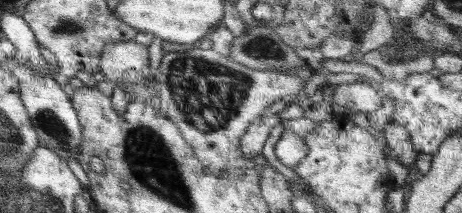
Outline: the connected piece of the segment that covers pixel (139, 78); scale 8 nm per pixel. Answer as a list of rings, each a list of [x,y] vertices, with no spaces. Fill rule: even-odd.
[[[134,40],[110,43],[100,57],[100,73],[106,81],[150,85],[149,50]]]

